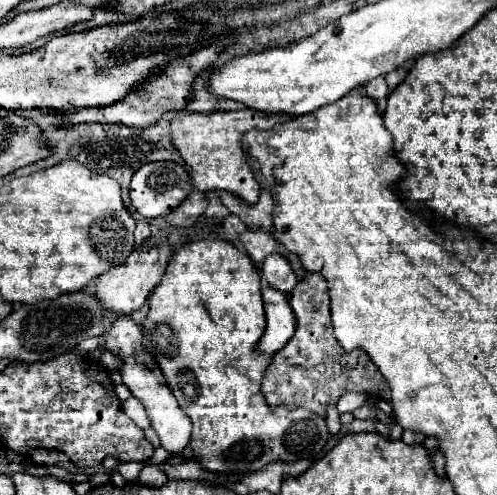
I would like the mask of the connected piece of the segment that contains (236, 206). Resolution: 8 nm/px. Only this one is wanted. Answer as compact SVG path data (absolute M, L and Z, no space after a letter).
M262 189L260 201L256 205L248 205L240 197L236 197L232 193L226 193L226 191L220 193L220 199L222 199L224 207L228 207L230 213L238 215L244 221L244 225L248 229L264 229L264 231L268 231L272 227L274 199L266 189Z

